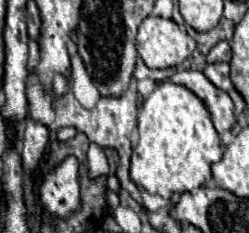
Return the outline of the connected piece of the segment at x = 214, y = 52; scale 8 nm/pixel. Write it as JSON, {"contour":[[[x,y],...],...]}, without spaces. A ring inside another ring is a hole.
{"contour":[[[219,42],[211,48],[209,56],[207,56],[207,62],[209,64],[215,64],[215,62],[231,62],[231,46],[229,42]]]}

